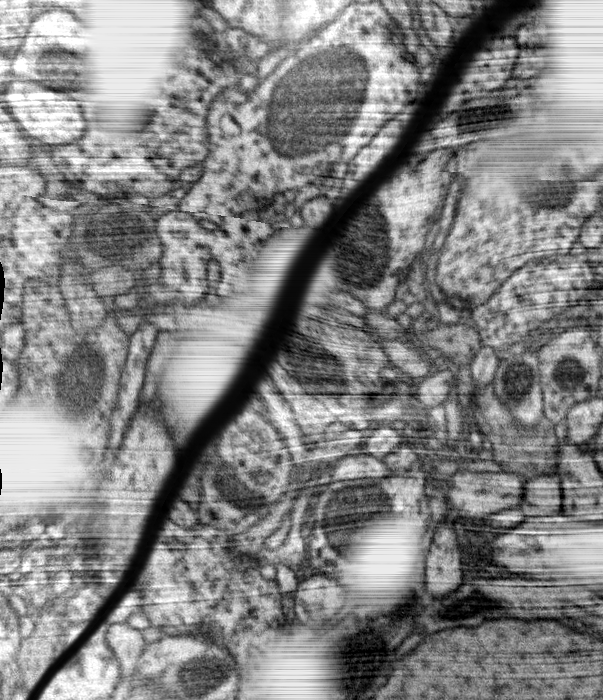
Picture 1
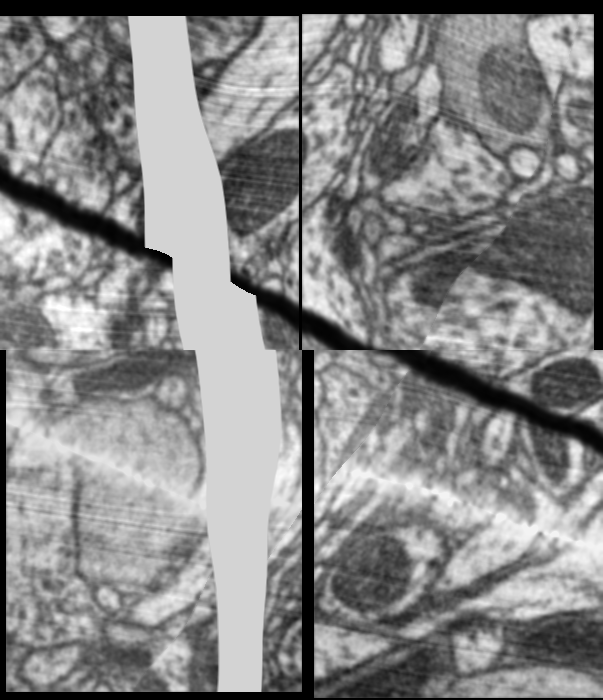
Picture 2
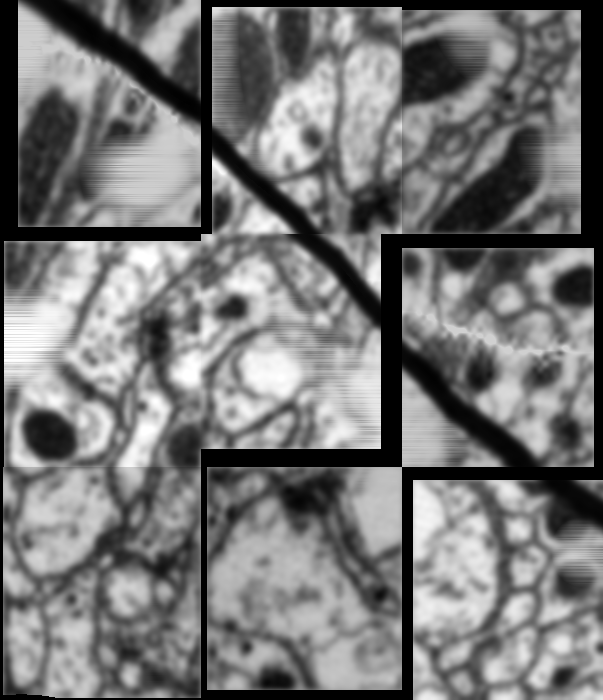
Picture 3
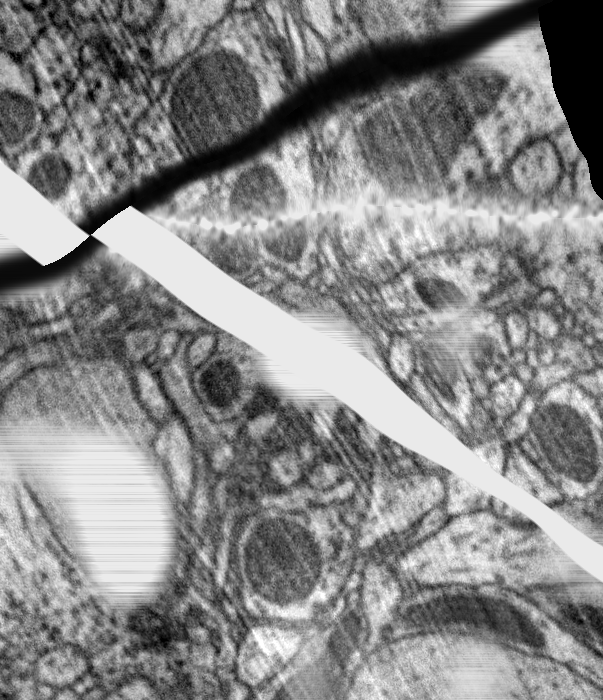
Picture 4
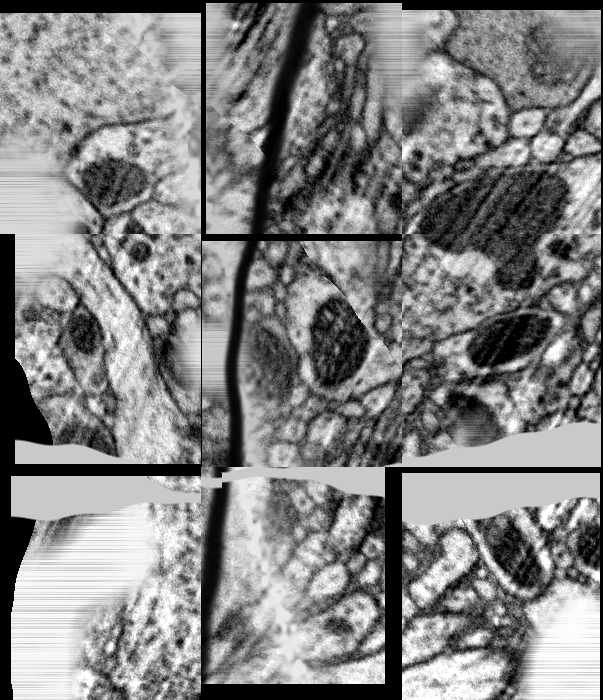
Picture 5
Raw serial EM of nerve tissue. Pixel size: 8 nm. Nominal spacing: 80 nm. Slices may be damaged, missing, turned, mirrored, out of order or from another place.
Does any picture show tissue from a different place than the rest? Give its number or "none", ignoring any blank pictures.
3

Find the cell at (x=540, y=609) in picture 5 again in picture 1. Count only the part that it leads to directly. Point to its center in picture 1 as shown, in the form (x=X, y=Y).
(x=585, y=495)

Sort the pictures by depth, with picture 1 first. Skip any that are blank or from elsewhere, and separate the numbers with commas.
1, 4, 2, 5

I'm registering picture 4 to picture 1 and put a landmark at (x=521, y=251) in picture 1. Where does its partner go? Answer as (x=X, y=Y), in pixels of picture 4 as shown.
(x=416, y=238)

